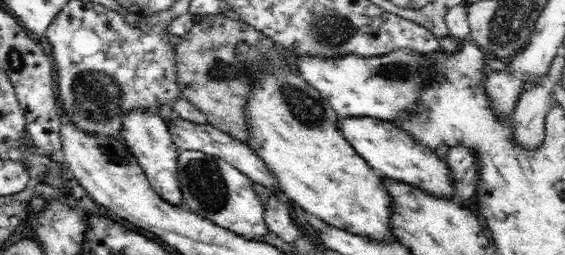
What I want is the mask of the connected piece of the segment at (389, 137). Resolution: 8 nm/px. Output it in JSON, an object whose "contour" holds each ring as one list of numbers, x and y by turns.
{"contour":[[371,117,339,118,338,129,354,150,372,167,374,173,419,188,436,198,458,201,458,197,454,195,454,181,450,177,446,157,440,158,434,150,425,148,416,138,410,137,410,134,392,125,390,121]]}

